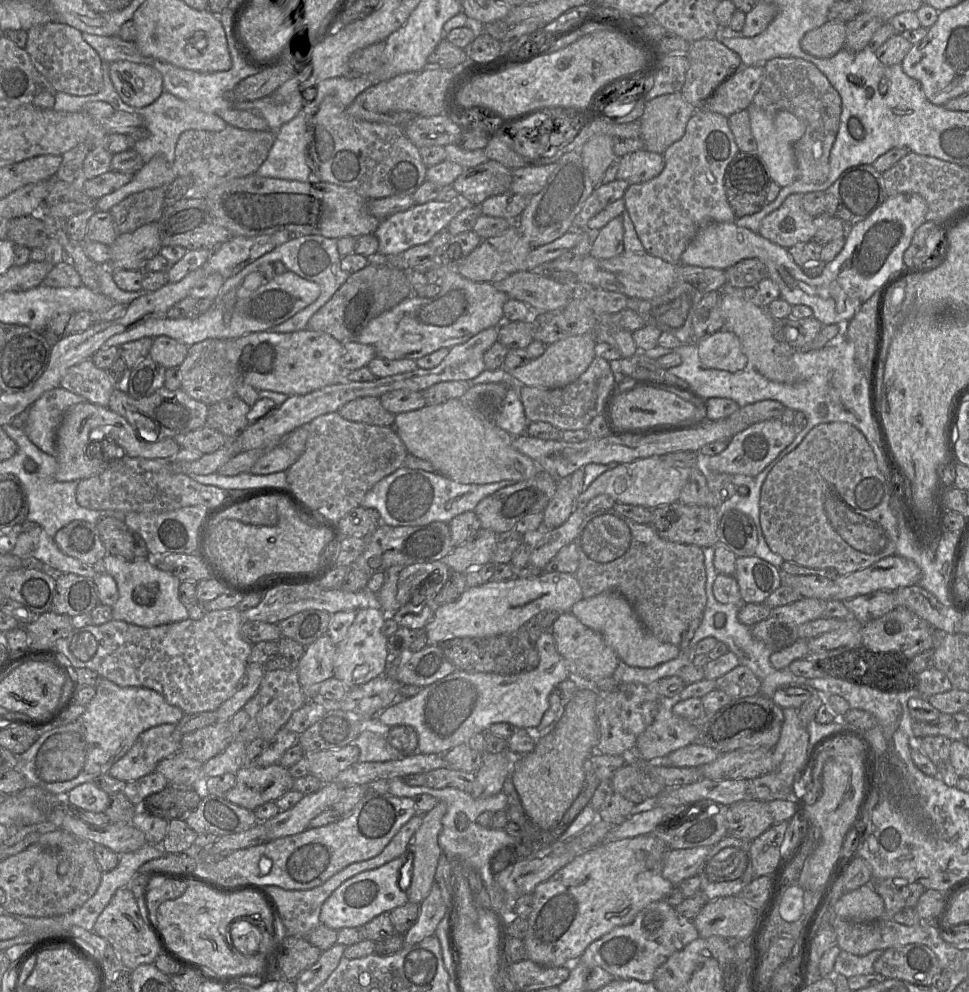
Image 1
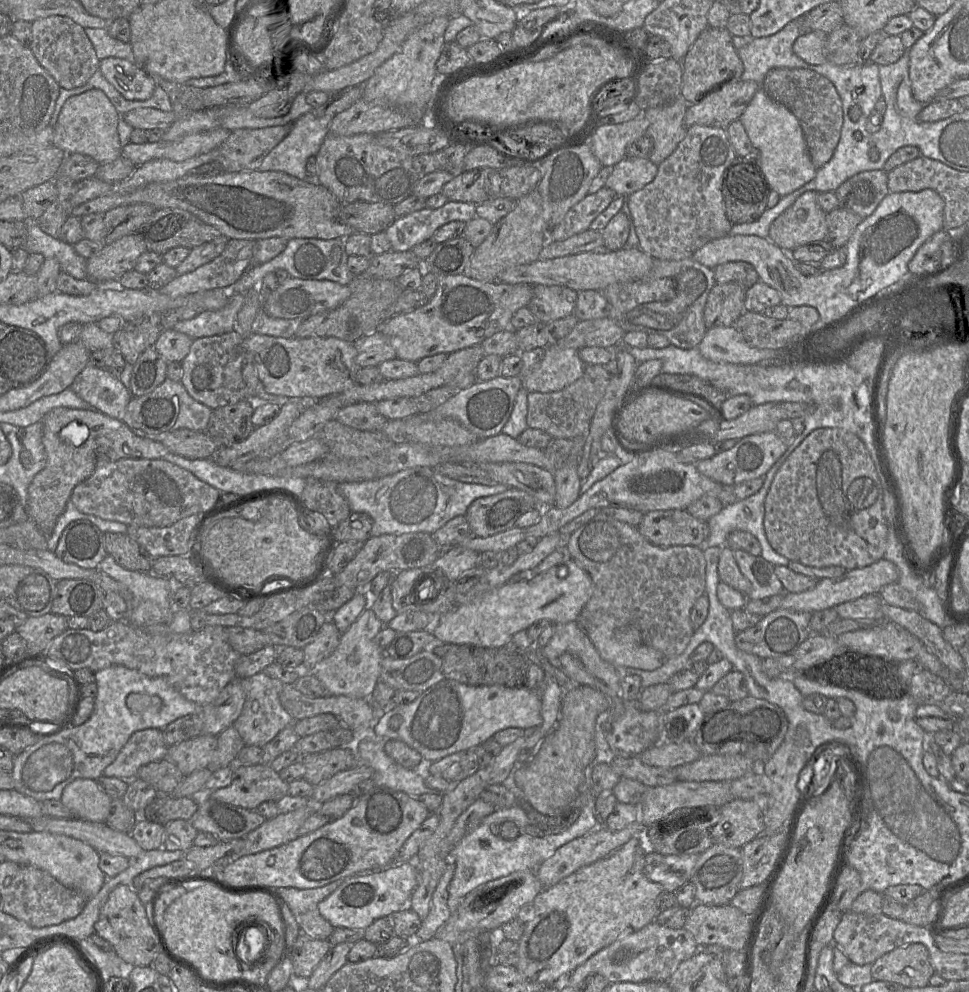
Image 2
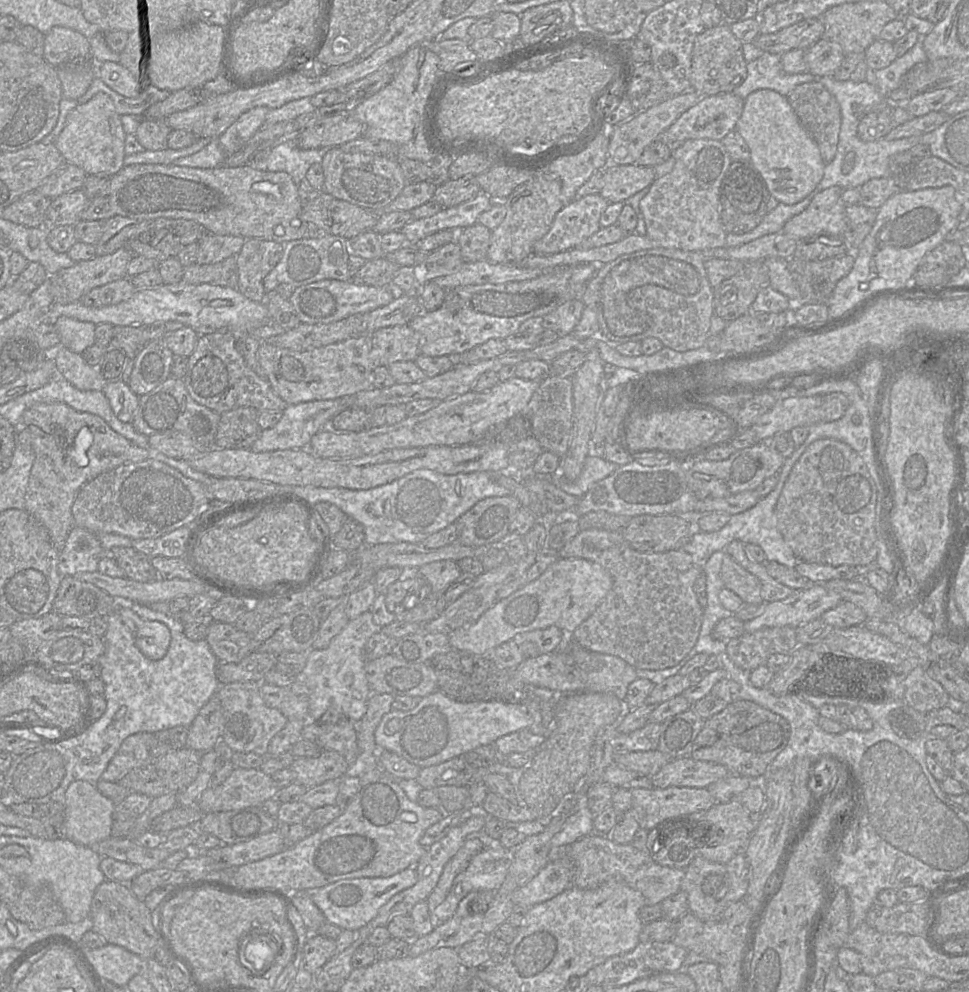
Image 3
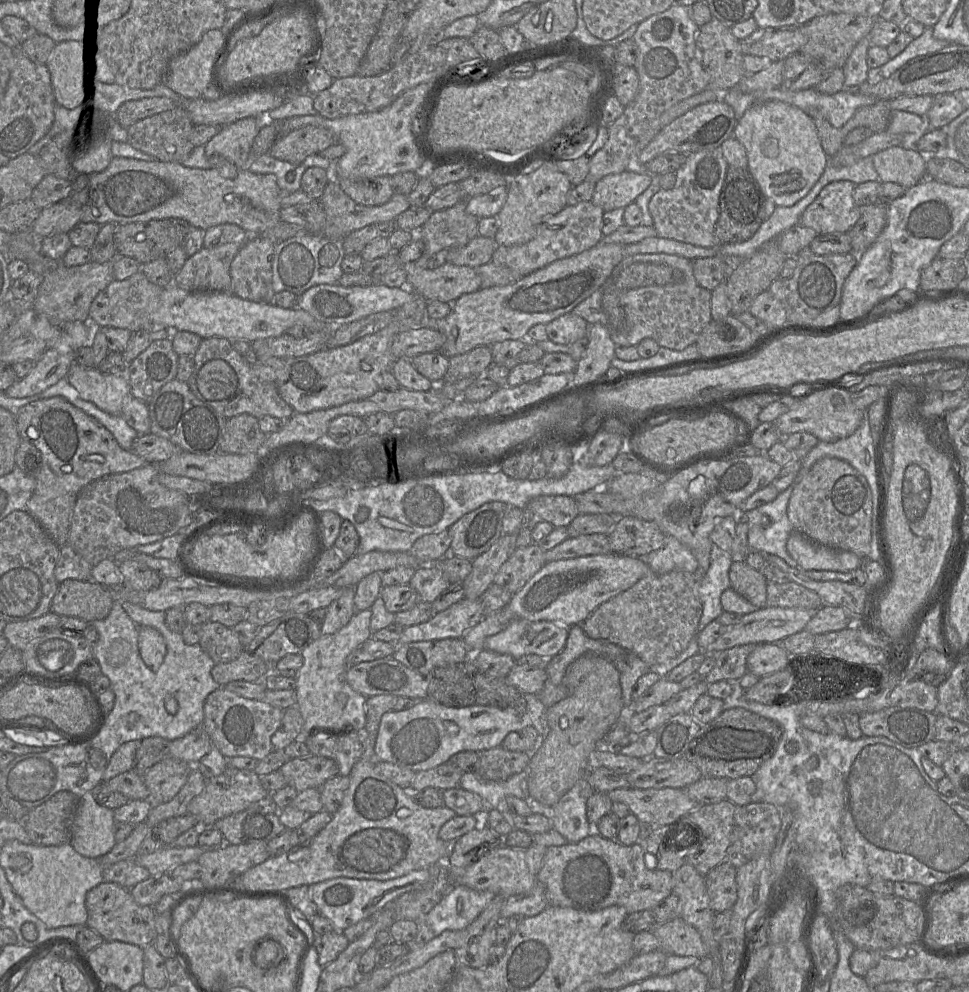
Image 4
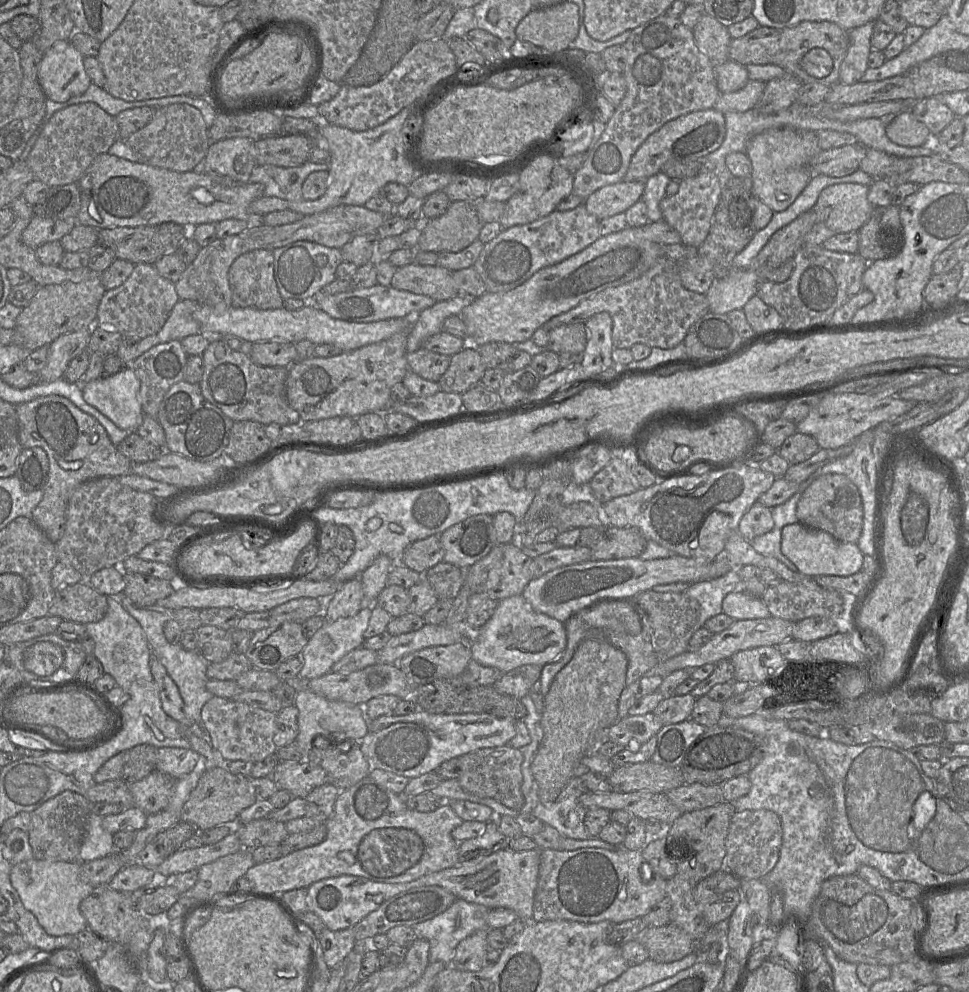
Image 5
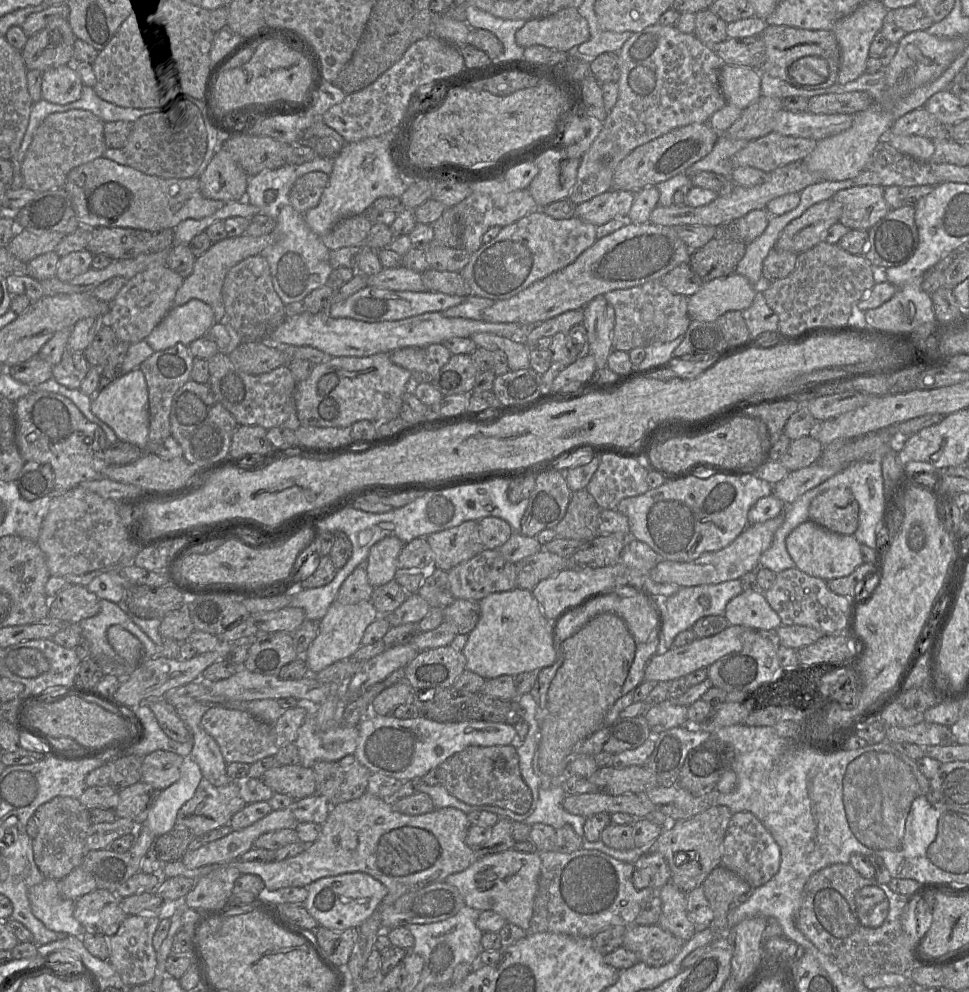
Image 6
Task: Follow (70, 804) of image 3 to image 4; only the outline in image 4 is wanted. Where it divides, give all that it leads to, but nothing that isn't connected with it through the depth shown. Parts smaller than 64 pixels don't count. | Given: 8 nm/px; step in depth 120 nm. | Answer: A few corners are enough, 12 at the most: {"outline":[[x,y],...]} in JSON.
{"outline":[[79,798],[70,844],[101,859],[114,847],[114,811]]}

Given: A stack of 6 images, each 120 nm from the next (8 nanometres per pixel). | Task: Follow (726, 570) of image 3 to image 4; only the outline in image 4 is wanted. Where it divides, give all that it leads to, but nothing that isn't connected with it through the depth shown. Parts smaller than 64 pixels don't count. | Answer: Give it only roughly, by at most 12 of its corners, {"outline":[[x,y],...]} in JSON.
{"outline":[[745,561],[732,562],[730,588],[757,608],[767,580]]}

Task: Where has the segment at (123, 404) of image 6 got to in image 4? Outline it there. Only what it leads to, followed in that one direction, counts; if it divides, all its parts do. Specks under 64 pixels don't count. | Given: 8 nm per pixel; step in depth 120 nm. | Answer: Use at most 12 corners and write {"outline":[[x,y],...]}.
{"outline":[[74,362],[66,378],[83,400],[121,415],[132,396],[123,373]]}

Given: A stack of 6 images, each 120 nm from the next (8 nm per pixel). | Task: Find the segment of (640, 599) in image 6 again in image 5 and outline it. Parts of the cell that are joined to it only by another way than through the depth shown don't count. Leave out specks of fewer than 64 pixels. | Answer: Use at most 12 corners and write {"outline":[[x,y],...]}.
{"outline":[[595,601],[565,623],[566,647],[542,666],[546,696],[587,638],[619,648],[628,666],[618,718],[658,665],[652,628],[629,601]]}

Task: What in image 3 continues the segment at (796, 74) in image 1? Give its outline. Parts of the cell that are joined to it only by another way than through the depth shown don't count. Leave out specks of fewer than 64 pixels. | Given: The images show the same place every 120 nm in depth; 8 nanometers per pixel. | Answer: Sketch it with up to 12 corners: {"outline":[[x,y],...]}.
{"outline":[[819,81],[787,100],[816,141],[823,162],[837,151],[840,105]]}

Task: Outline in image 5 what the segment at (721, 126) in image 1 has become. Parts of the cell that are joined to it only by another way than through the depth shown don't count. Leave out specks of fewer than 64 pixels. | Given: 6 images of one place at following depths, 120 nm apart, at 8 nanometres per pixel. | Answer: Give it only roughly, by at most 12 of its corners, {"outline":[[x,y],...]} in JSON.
{"outline":[[702,165],[659,204],[681,243],[706,239],[722,177]]}

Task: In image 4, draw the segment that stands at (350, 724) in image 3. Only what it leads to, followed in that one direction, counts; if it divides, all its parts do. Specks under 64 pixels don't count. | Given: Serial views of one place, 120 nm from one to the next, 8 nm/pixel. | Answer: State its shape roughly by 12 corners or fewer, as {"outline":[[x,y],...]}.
{"outline":[[350,729],[308,734],[311,754],[333,759],[350,775],[363,752]]}

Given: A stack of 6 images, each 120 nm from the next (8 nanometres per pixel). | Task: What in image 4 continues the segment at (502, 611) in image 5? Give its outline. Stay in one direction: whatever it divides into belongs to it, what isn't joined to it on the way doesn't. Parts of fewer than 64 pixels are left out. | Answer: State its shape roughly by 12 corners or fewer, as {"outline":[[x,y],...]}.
{"outline":[[513,619],[484,649],[550,659],[565,647],[568,628]]}

